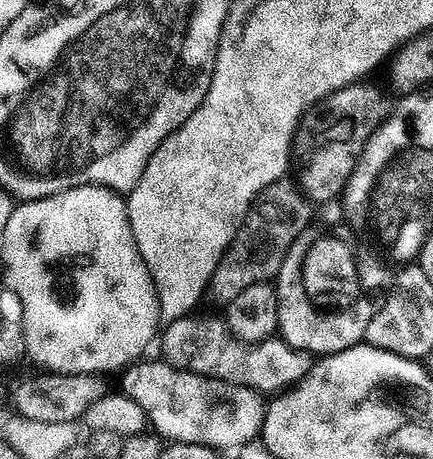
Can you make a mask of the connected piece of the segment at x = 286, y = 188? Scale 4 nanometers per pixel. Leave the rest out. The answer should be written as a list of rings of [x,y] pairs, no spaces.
[[[281,179],[270,183],[261,193],[257,193],[235,233],[232,241],[224,249],[218,267],[214,267],[208,280],[207,296],[213,297],[220,307],[227,307],[246,287],[254,283],[271,282],[286,259],[286,251],[298,239],[298,235],[309,228],[314,221],[314,205],[300,192],[295,180]]]

